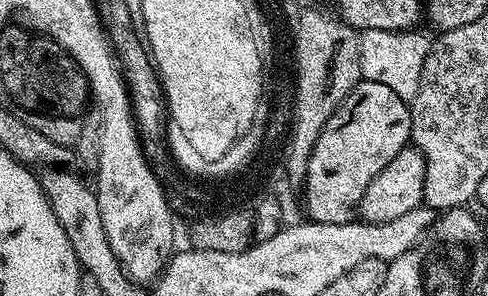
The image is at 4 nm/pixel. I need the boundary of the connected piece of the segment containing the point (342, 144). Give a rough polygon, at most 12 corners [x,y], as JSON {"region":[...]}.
{"region":[[360,80],[308,161],[312,222],[345,225],[411,141],[411,110]]}

